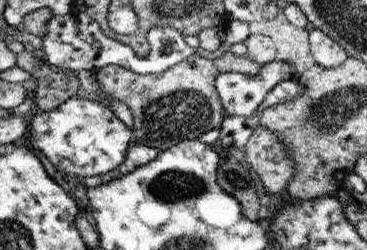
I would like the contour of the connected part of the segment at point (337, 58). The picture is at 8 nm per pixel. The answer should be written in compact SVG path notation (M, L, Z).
M310 28L309 45L315 64L326 68L336 68L350 58L342 46L326 36L319 28Z

